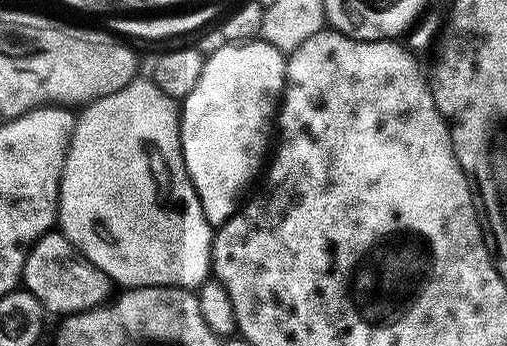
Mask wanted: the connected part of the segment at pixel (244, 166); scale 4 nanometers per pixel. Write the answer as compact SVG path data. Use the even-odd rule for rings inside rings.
M262 38L249 40L245 44L224 43L222 47L204 59L197 86L193 86L193 90L181 104L183 161L197 190L205 218L212 226L224 224L234 214L240 203L239 195L246 190L247 183L255 175L260 175L269 152L267 131L270 128L272 131L287 77L284 53L269 46Z

